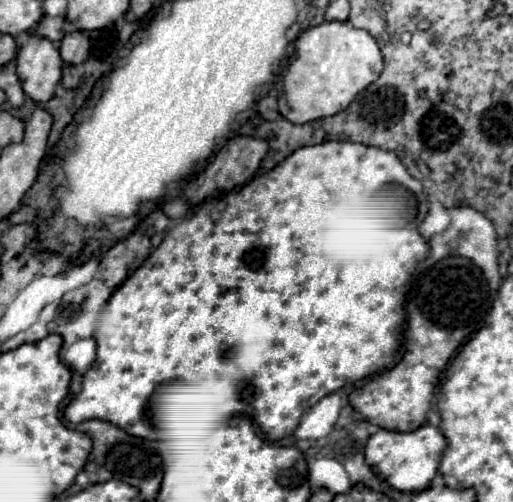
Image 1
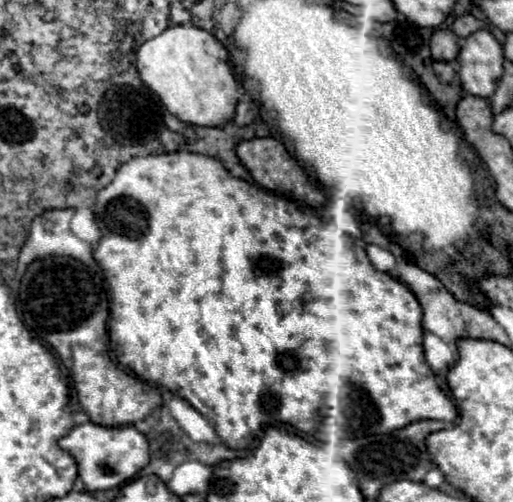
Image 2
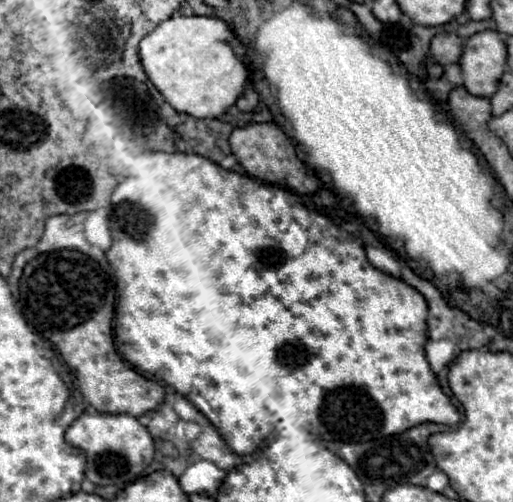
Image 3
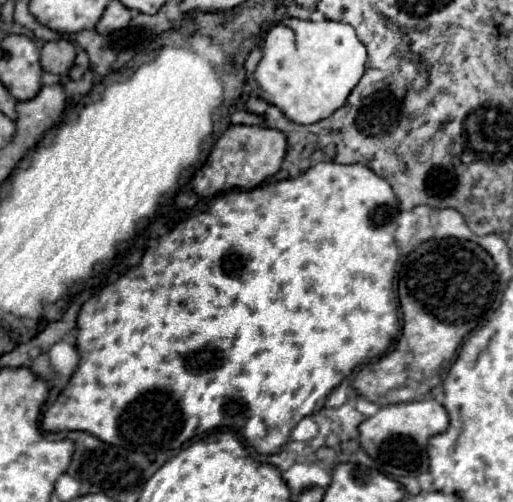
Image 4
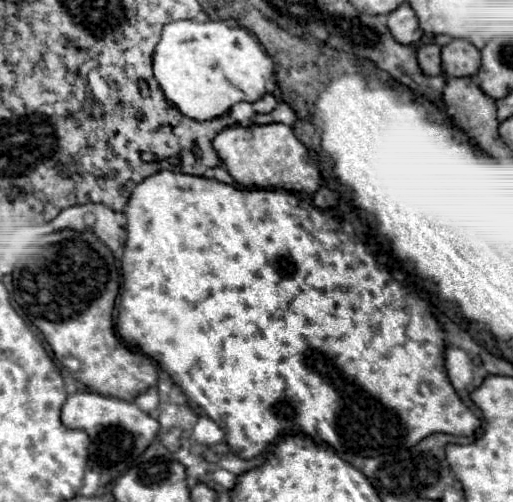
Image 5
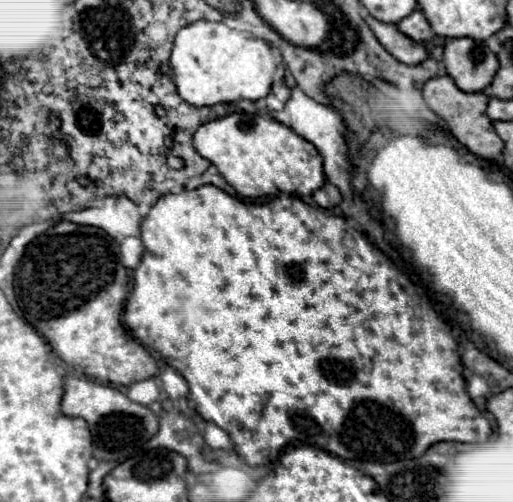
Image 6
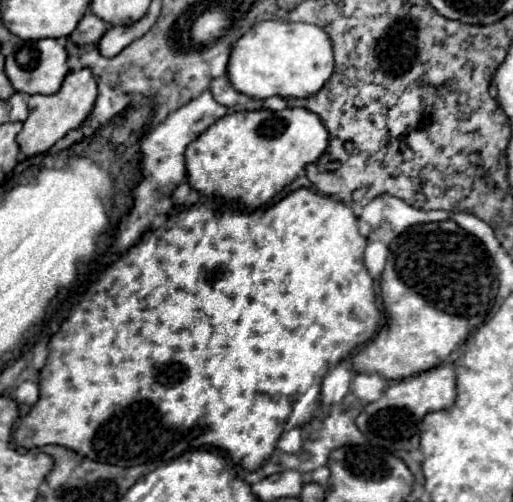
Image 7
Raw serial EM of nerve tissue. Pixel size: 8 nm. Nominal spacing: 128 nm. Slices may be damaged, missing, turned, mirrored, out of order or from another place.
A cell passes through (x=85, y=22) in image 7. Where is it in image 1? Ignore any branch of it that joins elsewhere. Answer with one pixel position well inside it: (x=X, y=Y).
(x=140, y=3)

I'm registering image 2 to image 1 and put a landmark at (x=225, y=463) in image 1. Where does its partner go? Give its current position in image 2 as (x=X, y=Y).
(x=287, y=468)

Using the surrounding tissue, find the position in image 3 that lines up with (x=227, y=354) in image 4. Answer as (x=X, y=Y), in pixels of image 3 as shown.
(x=281, y=350)

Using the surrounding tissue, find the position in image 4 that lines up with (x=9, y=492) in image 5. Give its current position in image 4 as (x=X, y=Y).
(x=503, y=492)

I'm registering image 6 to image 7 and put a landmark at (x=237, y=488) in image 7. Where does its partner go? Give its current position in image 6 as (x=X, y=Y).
(x=275, y=488)

